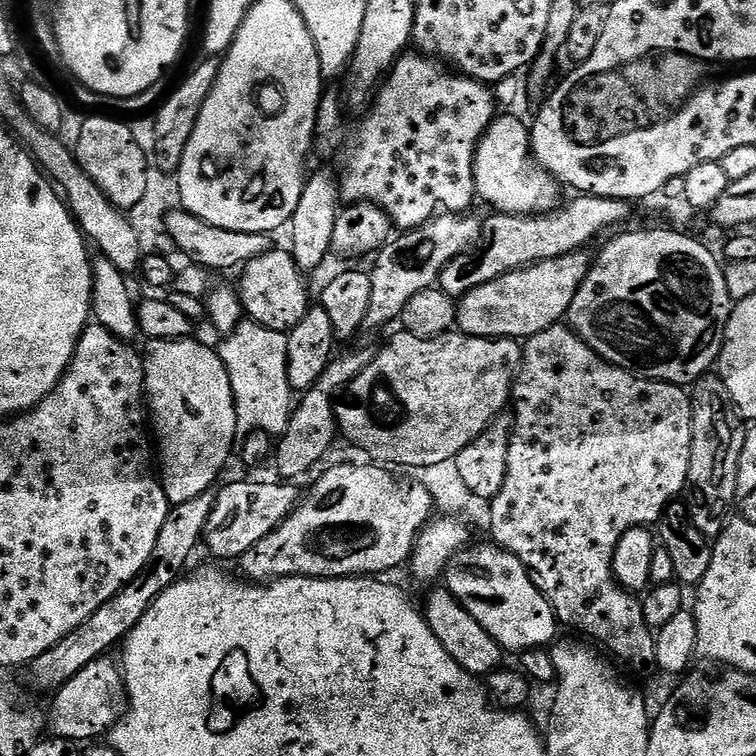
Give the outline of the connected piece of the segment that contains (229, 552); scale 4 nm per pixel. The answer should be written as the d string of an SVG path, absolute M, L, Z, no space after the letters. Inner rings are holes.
M240 480L237 484L228 484L219 489L216 495L214 510L210 510L210 522L206 522L203 543L220 560L239 561L250 546L262 542L266 534L270 534L285 520L302 499L292 482L279 482L280 484L255 484L252 480Z

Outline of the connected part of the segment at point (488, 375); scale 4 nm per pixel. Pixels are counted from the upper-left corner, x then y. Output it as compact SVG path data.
M403 330L397 332L397 336L381 352L377 351L373 355L372 361L353 380L348 381L342 395L336 400L336 423L343 439L345 436L346 439L353 440L362 451L369 452L373 456L369 456L373 461L387 462L389 465L401 464L404 468L436 468L439 464L446 463L447 460L448 463L455 461L457 454L462 450L466 450L466 446L470 446L470 442L474 442L474 438L478 438L478 434L482 434L482 430L486 430L486 426L490 426L490 422L494 417L499 416L501 412L509 407L512 399L512 385L522 359L522 348L512 338L465 336L459 330L453 331L451 334L431 338L415 336Z

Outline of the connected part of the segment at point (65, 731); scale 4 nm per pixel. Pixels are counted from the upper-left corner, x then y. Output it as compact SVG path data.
M110 656L96 659L57 689L48 716L55 739L83 744L90 738L107 735L119 720L124 702L124 678L119 663L112 659Z

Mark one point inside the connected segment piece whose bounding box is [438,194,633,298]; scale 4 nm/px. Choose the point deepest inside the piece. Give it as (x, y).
(507, 243)

